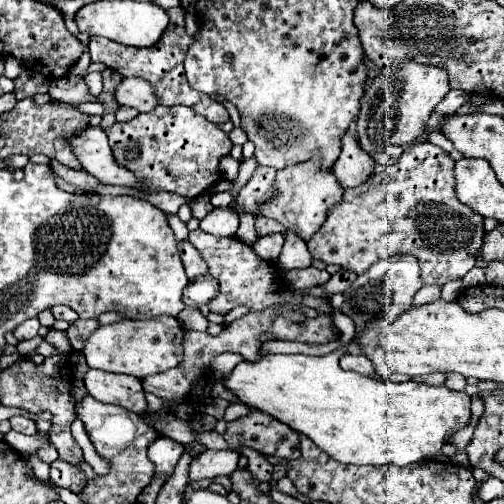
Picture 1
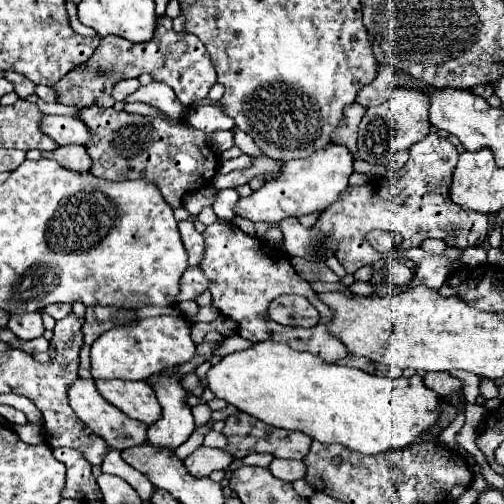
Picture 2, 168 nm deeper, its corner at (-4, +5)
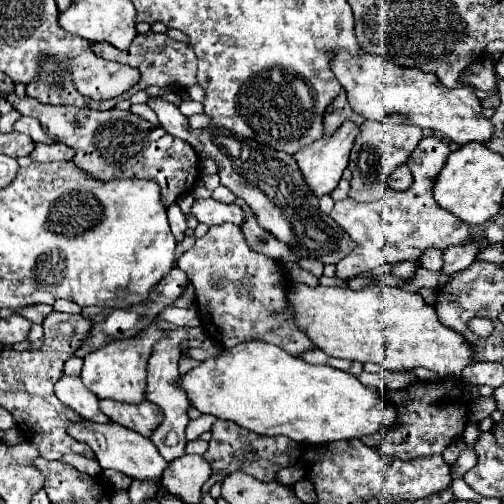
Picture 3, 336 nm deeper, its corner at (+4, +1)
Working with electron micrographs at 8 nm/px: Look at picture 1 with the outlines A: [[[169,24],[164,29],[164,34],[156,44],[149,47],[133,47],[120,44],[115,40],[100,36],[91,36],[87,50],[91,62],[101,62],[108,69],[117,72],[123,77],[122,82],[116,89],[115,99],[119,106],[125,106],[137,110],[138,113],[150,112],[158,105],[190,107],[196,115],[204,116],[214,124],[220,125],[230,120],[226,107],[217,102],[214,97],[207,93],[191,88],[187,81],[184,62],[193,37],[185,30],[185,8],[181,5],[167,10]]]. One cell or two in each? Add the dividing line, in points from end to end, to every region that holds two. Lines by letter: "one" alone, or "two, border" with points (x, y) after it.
A: two, border (123, 78), (130, 76), (143, 77), (154, 89), (159, 104)

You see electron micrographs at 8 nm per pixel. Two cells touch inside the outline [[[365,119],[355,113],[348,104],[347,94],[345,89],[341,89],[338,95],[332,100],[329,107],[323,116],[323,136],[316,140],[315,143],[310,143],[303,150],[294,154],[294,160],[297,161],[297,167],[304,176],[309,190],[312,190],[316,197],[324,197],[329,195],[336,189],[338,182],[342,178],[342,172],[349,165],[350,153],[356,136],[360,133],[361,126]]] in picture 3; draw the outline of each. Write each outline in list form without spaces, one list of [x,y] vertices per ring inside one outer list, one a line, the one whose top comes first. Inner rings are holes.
[[[341,89],[338,95],[332,100],[329,107],[326,107],[326,111],[323,116],[323,132],[331,133],[336,131],[340,124],[345,123],[347,119],[351,122],[357,123],[357,125],[364,124],[365,119],[355,113],[348,104],[347,94],[345,89]]]
[[[347,119],[345,123],[340,124],[340,127],[331,133],[324,133],[322,138],[316,140],[315,143],[310,143],[303,150],[294,154],[294,160],[297,161],[297,167],[304,176],[309,190],[312,190],[316,197],[324,197],[329,195],[336,189],[338,182],[342,178],[342,172],[349,165],[350,153],[356,136],[360,133],[362,125],[351,122]]]

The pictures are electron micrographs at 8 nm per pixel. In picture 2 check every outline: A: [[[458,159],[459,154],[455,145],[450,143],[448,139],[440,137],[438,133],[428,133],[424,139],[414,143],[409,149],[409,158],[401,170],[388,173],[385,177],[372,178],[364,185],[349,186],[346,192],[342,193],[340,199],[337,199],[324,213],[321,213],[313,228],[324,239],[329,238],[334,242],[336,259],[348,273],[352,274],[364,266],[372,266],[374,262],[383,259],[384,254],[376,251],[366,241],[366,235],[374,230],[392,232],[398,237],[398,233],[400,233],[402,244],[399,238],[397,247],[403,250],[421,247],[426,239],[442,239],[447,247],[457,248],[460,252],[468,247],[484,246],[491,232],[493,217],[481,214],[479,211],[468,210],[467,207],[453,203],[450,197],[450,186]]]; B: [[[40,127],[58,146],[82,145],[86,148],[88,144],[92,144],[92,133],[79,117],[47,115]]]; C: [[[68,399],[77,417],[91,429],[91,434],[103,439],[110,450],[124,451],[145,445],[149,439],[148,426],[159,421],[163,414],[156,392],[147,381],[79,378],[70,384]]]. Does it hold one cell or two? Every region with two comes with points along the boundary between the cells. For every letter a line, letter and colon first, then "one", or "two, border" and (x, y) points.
A: one
B: one
C: two, border (95, 380), (95, 388), (109, 402), (131, 418), (145, 422), (148, 425)

